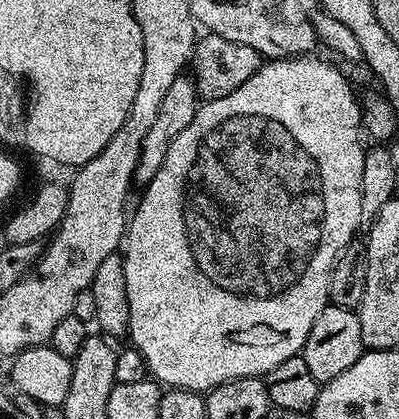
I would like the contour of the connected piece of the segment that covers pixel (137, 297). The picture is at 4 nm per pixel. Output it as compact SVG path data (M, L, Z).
M308 54L293 56L286 60L268 59L266 62L260 63L253 78L249 78L249 82L237 86L237 90L233 90L233 94L225 94L225 98L200 103L199 109L195 111L193 122L189 122L189 126L185 126L185 130L181 130L181 134L177 134L177 138L173 138L173 142L169 146L169 154L165 154L165 162L161 162L161 170L157 170L155 177L142 189L143 197L140 198L139 205L136 208L134 205L133 211L130 213L125 233L125 247L121 252L125 266L125 290L129 293L129 326L127 327L129 340L134 348L143 355L146 371L160 385L166 386L168 389L184 388L186 392L206 394L217 386L221 386L225 382L233 382L237 378L266 377L268 372L281 366L281 362L302 353L305 342L309 338L309 330L313 330L313 322L317 322L317 318L329 306L329 282L331 272L335 269L335 261L339 259L340 252L344 252L356 239L355 232L360 231L361 170L365 166L363 157L365 143L363 144L364 137L361 135L361 110L356 89L351 89L351 84L341 69L334 68L329 61L318 60L317 57L318 55Z

